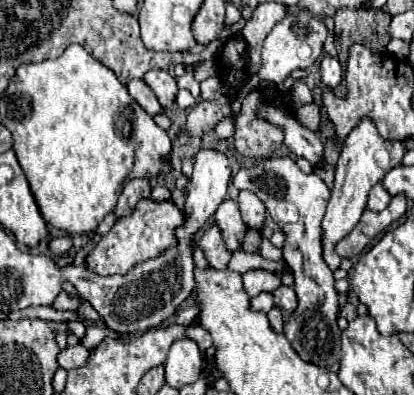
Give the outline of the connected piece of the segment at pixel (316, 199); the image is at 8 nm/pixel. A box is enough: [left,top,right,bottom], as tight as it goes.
[232,157,340,367]

